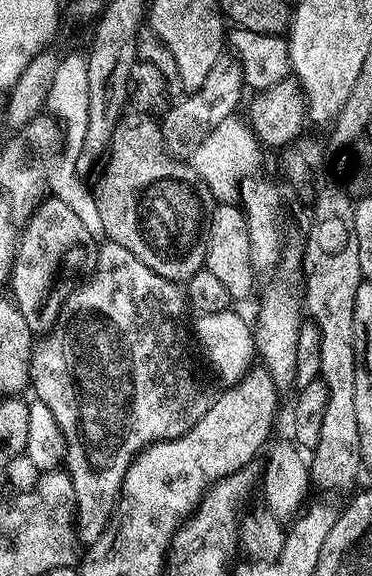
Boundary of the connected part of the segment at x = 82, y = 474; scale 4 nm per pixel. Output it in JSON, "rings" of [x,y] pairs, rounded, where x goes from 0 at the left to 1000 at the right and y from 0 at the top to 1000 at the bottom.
{"rings":[[[296,417],[280,418],[280,422],[280,427],[274,422],[263,429],[255,460],[234,479],[245,483],[226,481],[220,484],[226,490],[204,503],[194,502],[169,519],[169,531],[145,559],[137,561],[137,571],[108,585],[116,587],[108,594],[102,589],[91,595],[83,609],[81,668],[89,677],[94,670],[91,689],[102,696],[118,698],[132,708],[132,715],[142,715],[142,729],[153,729],[169,752],[175,776],[169,802],[180,825],[196,833],[196,854],[202,856],[202,924],[226,950],[253,944],[272,931],[272,924],[282,924],[288,908],[296,906],[298,896],[309,889],[309,875],[320,868],[320,859],[331,856],[336,819],[347,819],[352,800],[417,767],[444,767],[454,760],[484,760],[497,750],[508,750],[508,743],[519,743],[519,736],[530,736],[530,729],[540,729],[540,722],[551,722],[551,715],[570,700],[570,693],[556,691],[554,674],[546,672],[535,635],[524,630],[522,618],[513,616],[511,594],[519,594],[519,587],[508,573],[500,573],[508,533],[484,491],[460,490],[444,479],[411,472],[411,465],[379,458],[379,451],[368,451],[368,444],[358,444],[358,438],[325,431],[325,424]]]}

